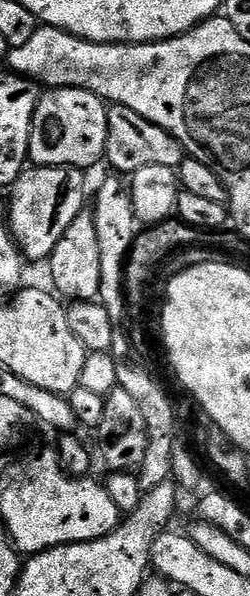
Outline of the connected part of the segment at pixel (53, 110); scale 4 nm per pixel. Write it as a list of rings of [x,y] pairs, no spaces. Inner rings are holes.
[[[62,87],[42,94],[29,127],[29,163],[39,167],[90,169],[106,158],[109,107],[95,93]]]

